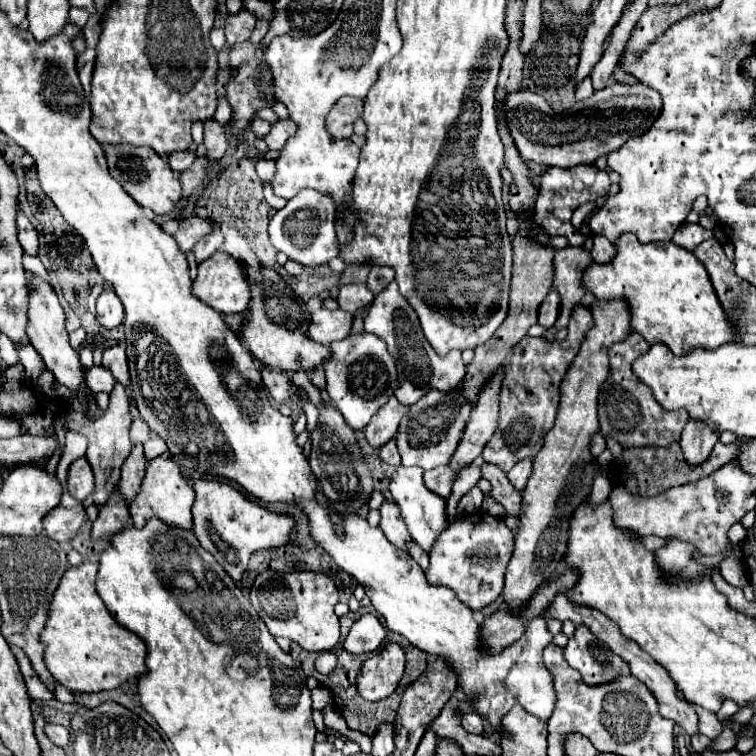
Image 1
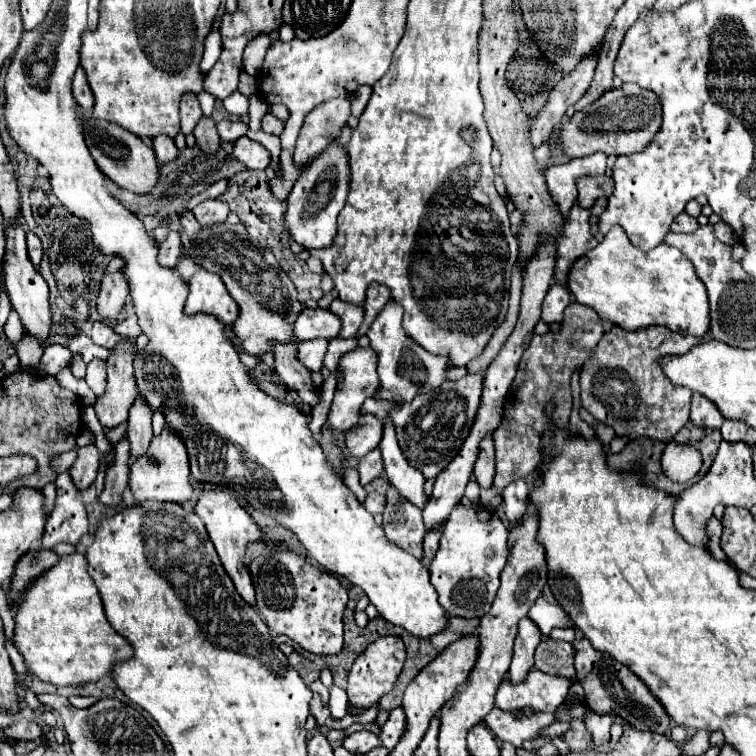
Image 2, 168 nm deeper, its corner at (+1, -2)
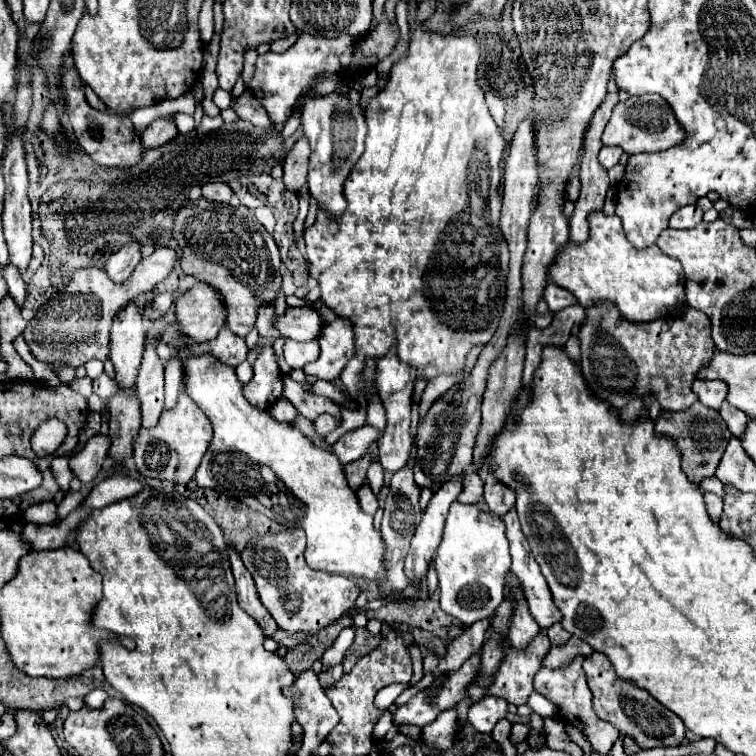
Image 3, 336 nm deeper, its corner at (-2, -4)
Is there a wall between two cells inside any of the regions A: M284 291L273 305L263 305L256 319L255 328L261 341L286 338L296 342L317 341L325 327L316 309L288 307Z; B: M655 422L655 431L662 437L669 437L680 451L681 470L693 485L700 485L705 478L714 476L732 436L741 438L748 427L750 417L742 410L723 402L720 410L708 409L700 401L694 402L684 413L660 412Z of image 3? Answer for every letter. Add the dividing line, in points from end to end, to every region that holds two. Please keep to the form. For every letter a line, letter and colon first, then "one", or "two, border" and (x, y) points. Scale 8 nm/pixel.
A: two, border (289, 307), (283, 314), (274, 319), (274, 326), (285, 337)
B: two, border (719, 411), (719, 416), (727, 425), (727, 429), (732, 435)

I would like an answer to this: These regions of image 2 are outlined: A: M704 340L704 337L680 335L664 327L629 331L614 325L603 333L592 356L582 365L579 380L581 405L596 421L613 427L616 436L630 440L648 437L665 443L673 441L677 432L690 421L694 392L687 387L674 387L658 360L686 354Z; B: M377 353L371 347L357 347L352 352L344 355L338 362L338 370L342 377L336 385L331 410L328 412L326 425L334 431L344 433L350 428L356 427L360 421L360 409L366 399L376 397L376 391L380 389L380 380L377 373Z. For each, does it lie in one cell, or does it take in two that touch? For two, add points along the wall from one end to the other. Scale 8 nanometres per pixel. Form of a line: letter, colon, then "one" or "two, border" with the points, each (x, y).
A: one
B: one

